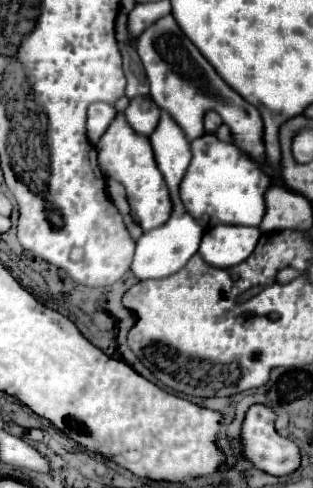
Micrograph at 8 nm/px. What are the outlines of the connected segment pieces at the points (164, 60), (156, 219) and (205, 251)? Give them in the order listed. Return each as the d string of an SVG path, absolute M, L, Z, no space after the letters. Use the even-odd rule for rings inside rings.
M166 15L162 19L158 19L152 27L148 27L140 37L138 37L138 55L142 59L142 65L146 69L148 81L150 81L150 97L154 99L154 103L160 109L166 109L166 113L170 113L170 117L174 117L174 121L178 121L178 125L182 125L182 131L186 133L186 139L194 141L202 135L202 121L204 121L204 113L206 111L218 111L218 115L222 117L222 121L232 129L236 145L242 147L250 157L258 159L264 163L264 143L262 143L262 117L258 113L258 109L254 105L250 105L248 101L244 101L230 85L226 85L220 75L214 71L214 67L202 57L202 53L192 45L192 41L180 31L180 27L176 25L172 15Z
M118 113L118 117L114 117L110 127L98 141L96 151L98 151L98 163L100 163L102 173L124 185L134 221L144 231L156 229L162 223L166 223L166 219L170 217L170 211L172 211L172 203L168 197L168 187L164 183L164 177L156 167L150 139L134 133L134 129L130 129L130 125L126 125L126 117L122 117L122 113Z
M216 225L204 233L198 253L214 267L232 267L242 263L254 251L258 239L258 227Z

